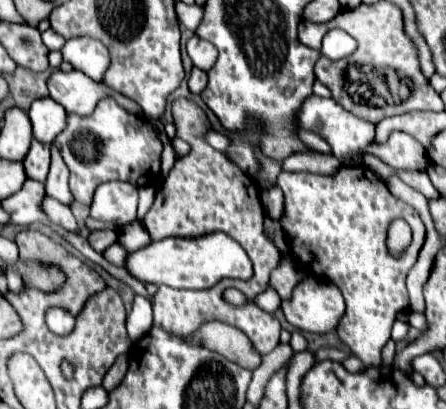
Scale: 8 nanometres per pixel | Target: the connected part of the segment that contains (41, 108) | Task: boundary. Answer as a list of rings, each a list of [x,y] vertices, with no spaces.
[[[52,98],[34,100],[28,114],[32,120],[34,138],[44,144],[50,144],[66,126],[66,110]]]

